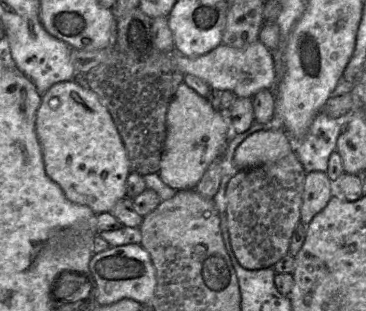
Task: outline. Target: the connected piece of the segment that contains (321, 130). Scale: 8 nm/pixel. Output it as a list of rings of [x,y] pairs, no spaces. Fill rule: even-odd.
[[[319,113],[306,135],[300,140],[293,140],[293,152],[306,174],[313,171],[327,172],[330,155],[336,150],[346,120]]]

